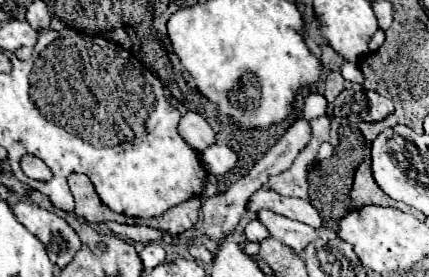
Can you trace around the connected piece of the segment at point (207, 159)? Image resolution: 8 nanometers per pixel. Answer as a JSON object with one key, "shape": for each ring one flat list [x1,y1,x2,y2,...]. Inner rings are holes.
{"shape":[[210,145,206,151,200,153,202,163,212,175,222,175,222,171,230,171,236,165,236,155,226,145]]}

